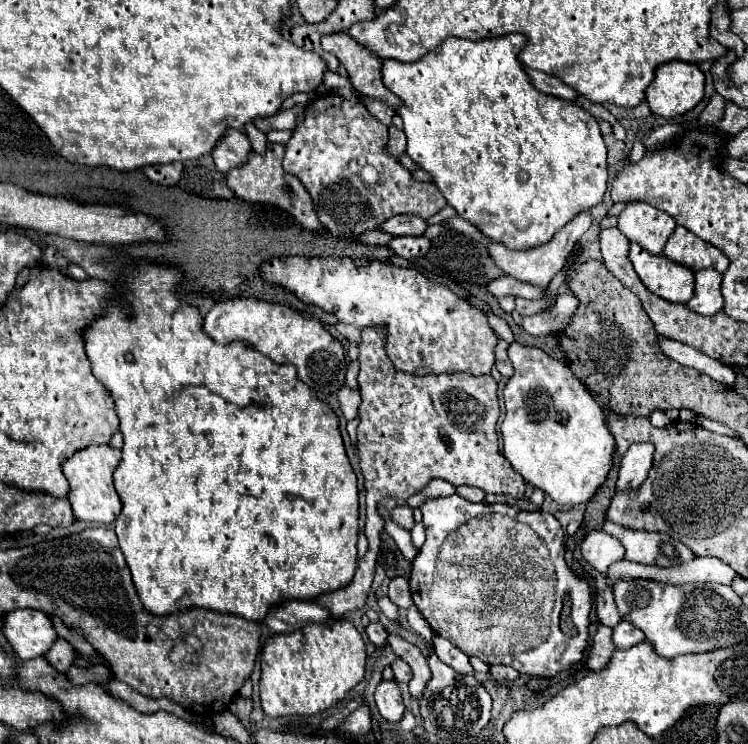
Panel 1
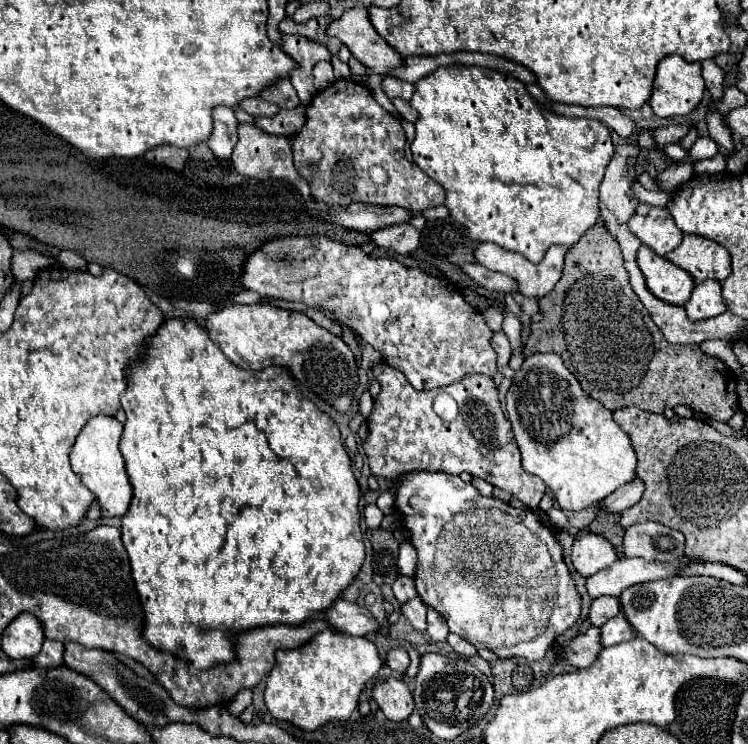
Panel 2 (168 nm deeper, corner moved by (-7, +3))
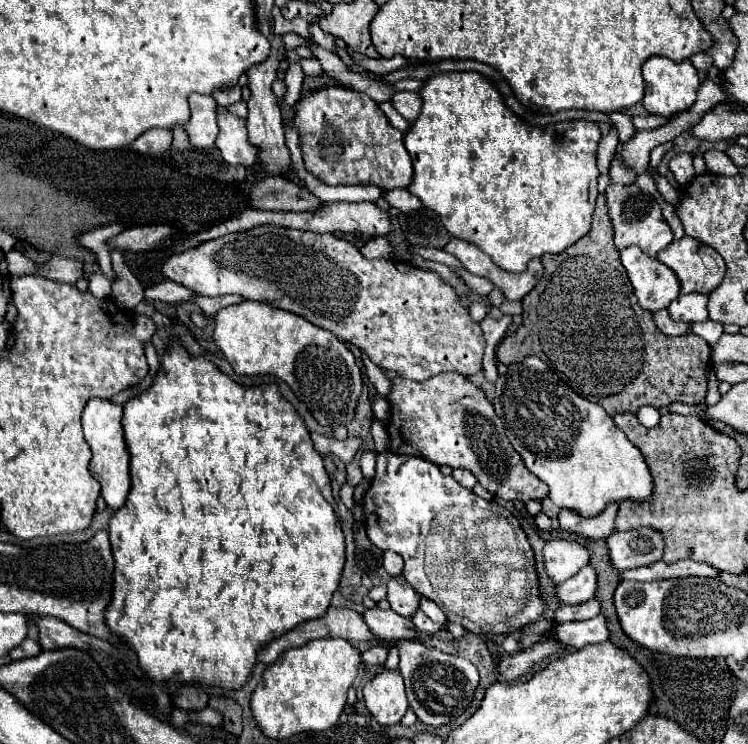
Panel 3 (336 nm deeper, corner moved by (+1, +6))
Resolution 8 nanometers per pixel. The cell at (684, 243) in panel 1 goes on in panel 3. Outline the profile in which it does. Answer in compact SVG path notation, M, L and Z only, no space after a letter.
M689 236L663 248L657 260L677 274L681 294L713 292L725 276L725 262L719 252Z

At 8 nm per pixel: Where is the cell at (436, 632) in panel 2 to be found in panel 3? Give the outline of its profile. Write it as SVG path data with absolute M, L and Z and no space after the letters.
M421 598L421 602L419 602L419 604L421 604L419 608L421 608L421 610L423 610L423 612L433 620L433 622L443 624L443 622L447 620L447 618L445 618L445 614L437 608L437 604L435 604L433 600L429 600L429 598Z

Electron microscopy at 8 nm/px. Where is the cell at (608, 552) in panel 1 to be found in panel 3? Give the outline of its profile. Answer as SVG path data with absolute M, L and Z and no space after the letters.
M549 540L545 544L545 568L551 580L565 582L589 564L589 550L575 540Z

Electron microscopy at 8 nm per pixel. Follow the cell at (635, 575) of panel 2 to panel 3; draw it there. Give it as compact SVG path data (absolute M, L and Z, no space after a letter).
M591 566L581 568L573 578L557 586L557 596L563 604L581 604L595 598L597 592L597 572Z

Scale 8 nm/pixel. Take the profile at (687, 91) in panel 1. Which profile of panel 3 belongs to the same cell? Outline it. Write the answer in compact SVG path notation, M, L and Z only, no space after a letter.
M651 56L643 64L643 78L645 78L645 98L643 98L645 110L649 114L657 114L657 116L665 116L665 118L687 110L695 102L695 92L701 84L699 74L689 60L673 62L663 56Z

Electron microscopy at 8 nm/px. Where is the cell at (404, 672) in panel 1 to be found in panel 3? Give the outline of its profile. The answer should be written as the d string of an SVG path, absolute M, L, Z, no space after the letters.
M375 644L373 648L365 650L361 656L363 656L363 664L385 664L389 656L389 648L383 644Z

